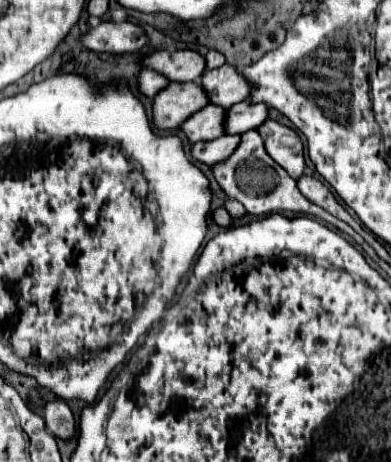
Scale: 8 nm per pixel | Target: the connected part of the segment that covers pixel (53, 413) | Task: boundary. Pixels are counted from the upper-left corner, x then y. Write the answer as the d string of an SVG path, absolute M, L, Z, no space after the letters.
M51 400L45 406L43 418L45 418L47 430L51 434L55 434L63 440L69 440L75 436L75 418L63 400Z

